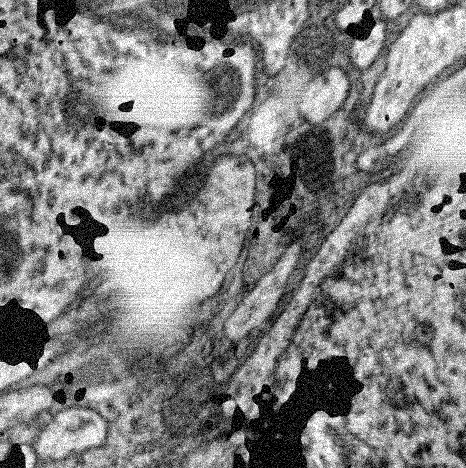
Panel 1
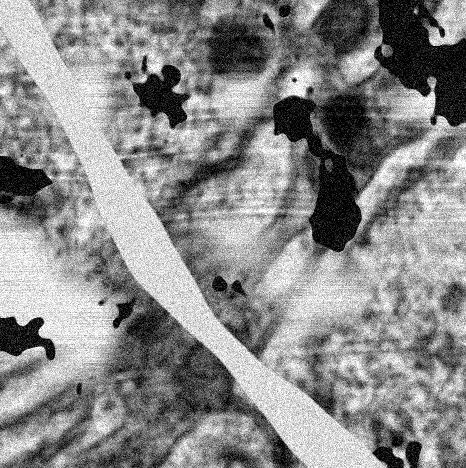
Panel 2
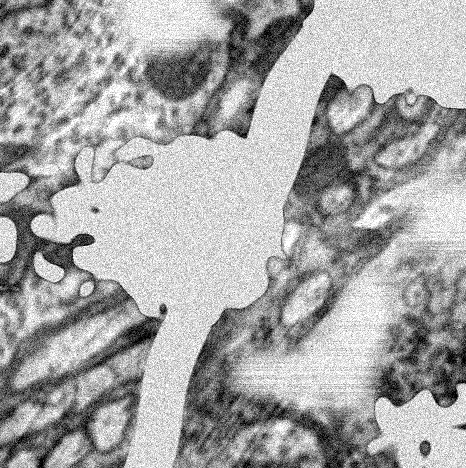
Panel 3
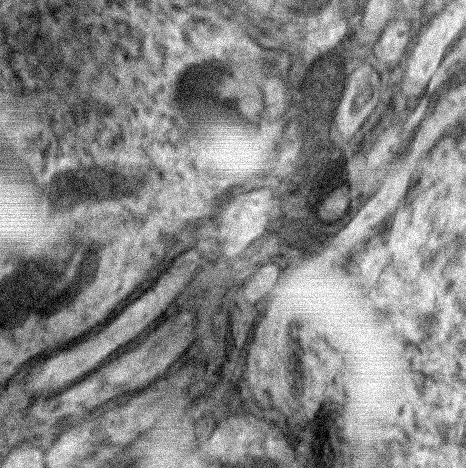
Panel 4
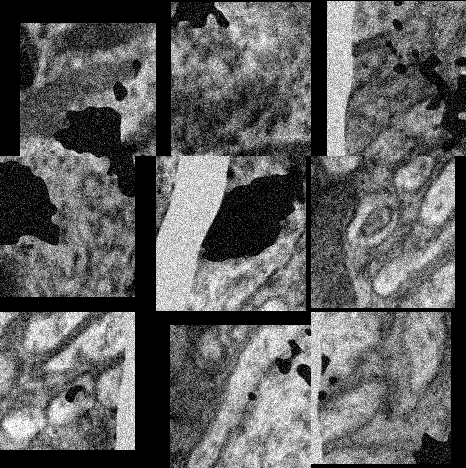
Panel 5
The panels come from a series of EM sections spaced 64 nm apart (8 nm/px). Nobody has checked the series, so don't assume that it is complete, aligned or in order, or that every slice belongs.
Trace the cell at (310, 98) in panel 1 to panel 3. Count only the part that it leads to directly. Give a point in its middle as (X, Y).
(352, 103)

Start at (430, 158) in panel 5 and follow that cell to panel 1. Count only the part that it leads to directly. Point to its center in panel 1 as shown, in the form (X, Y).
(367, 45)

